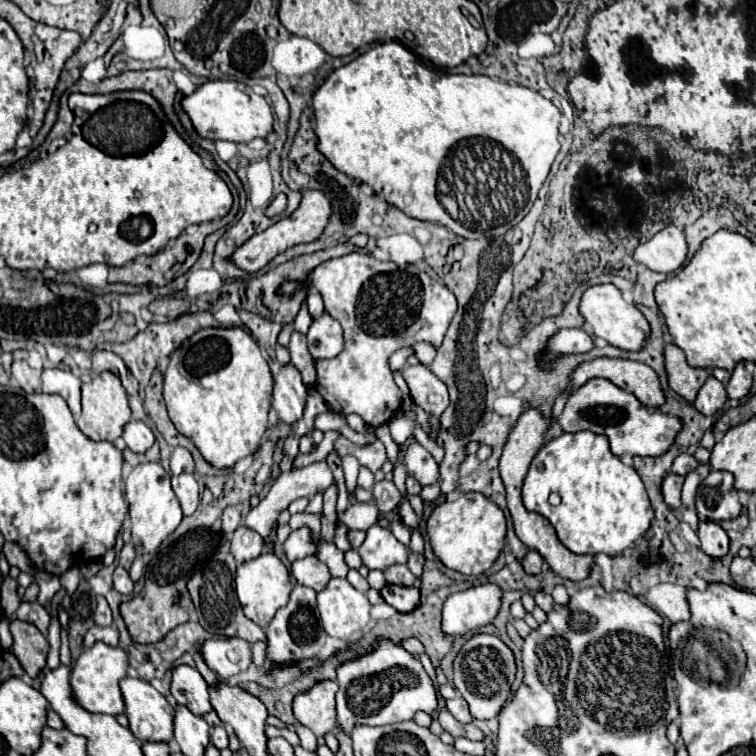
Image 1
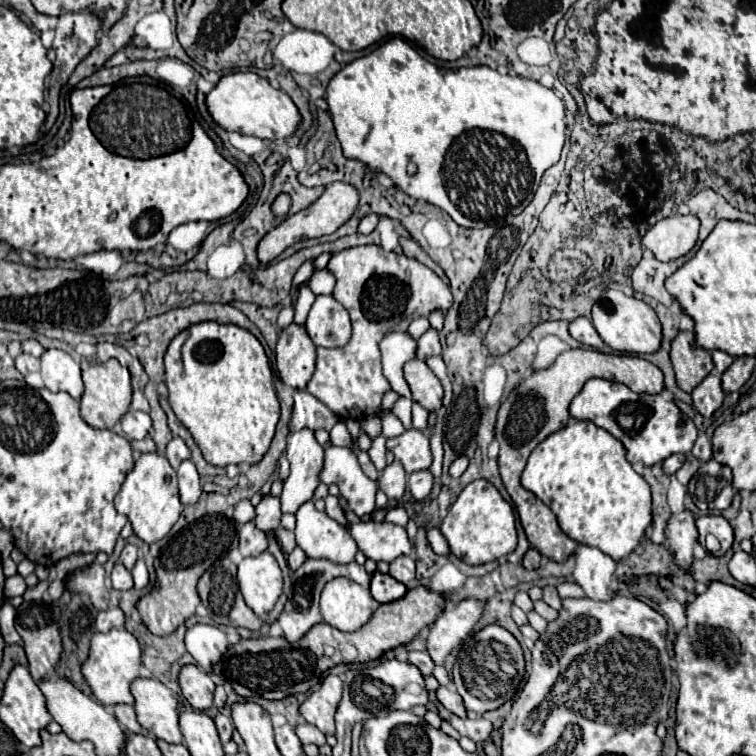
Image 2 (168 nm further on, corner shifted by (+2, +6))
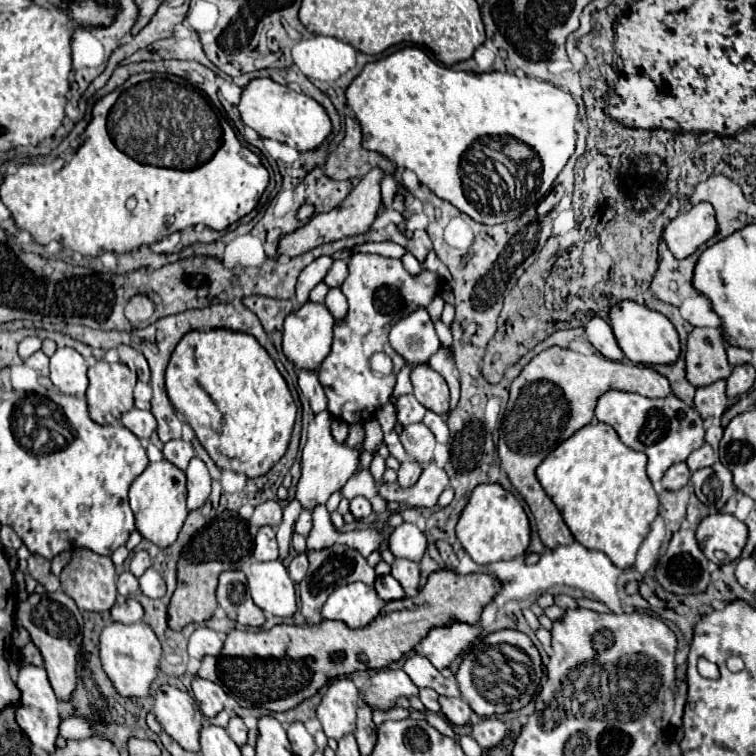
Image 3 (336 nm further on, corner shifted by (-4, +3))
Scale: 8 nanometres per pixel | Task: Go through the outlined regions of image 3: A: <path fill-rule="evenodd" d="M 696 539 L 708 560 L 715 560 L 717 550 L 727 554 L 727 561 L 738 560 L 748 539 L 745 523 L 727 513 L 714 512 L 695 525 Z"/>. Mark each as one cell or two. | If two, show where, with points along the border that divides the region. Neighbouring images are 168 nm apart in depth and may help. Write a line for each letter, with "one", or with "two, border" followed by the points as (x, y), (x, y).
A: one

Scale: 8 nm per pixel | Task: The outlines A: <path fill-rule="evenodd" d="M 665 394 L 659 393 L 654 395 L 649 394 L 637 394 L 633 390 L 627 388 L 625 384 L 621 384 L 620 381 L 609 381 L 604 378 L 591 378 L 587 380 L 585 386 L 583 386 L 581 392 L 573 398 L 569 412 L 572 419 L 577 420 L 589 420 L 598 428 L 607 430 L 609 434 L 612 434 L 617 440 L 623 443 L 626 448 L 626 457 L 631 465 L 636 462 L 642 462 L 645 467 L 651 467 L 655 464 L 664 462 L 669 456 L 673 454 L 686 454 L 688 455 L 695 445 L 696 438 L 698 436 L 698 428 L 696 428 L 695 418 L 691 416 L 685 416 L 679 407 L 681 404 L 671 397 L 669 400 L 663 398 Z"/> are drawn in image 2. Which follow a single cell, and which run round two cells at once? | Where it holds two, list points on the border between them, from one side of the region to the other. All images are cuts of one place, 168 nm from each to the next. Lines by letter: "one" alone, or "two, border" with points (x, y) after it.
A: one

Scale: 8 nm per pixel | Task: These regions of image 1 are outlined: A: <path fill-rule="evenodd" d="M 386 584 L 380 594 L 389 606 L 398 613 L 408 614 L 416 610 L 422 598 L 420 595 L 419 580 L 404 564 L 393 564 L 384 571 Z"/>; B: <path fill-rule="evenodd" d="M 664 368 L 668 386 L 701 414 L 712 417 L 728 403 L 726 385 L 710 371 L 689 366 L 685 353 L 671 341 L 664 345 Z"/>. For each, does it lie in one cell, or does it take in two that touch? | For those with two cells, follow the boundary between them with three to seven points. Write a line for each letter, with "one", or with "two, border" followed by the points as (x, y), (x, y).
A: two, border (386, 583), (401, 585), (416, 586)
B: two, border (710, 374), (698, 389), (692, 403)

